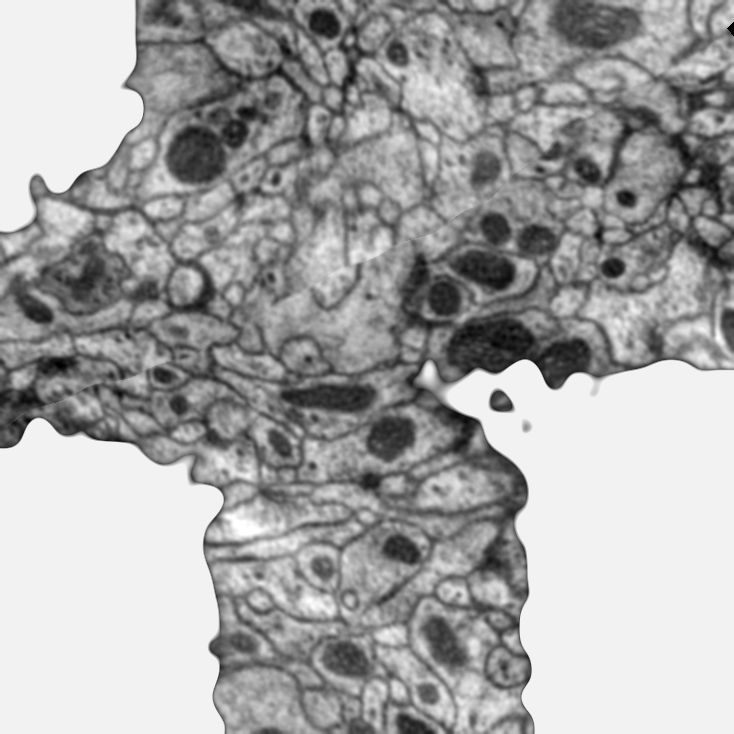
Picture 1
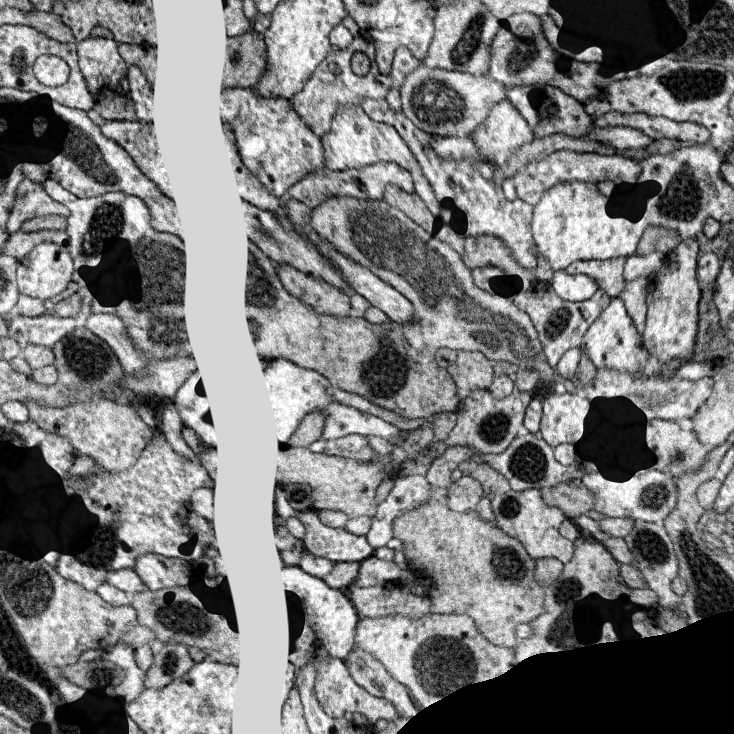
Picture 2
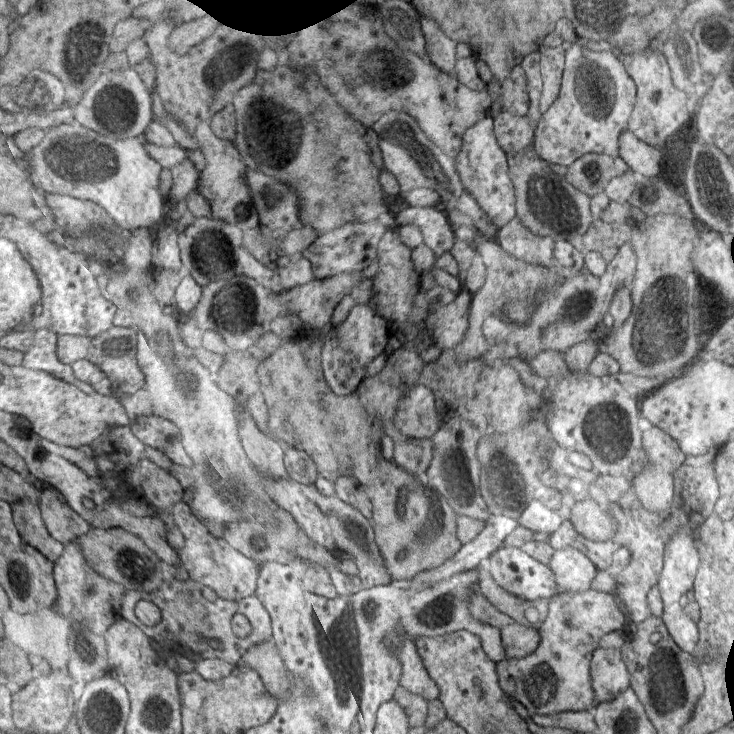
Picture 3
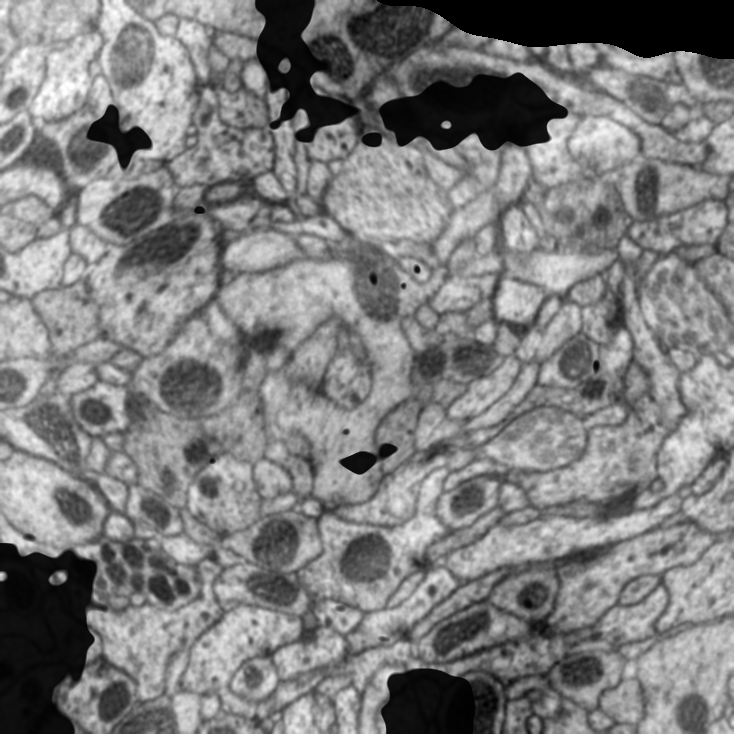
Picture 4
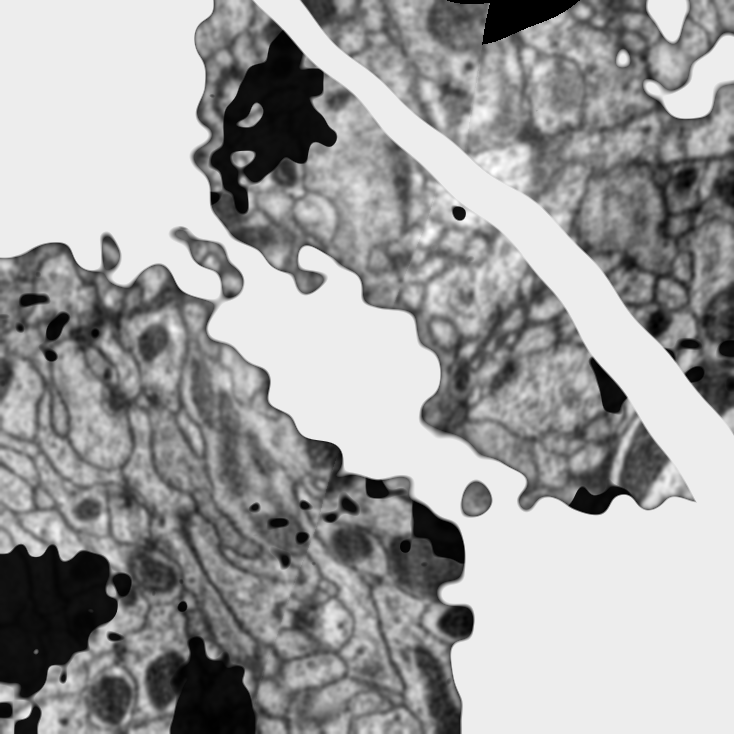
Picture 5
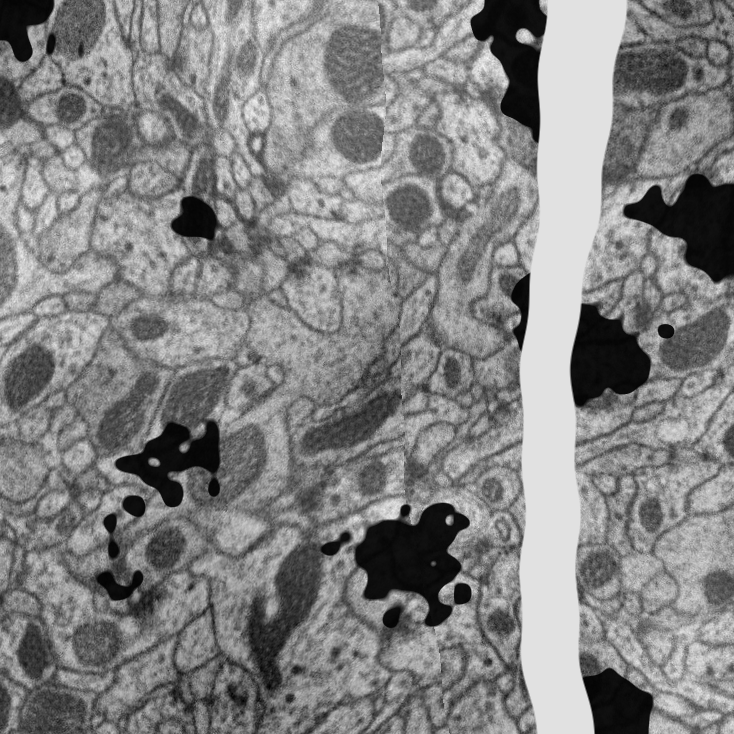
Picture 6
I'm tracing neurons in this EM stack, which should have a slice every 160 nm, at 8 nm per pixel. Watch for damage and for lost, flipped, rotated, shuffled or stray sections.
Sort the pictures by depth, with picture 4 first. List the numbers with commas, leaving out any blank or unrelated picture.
4, 1, 6, 3, 2, 5

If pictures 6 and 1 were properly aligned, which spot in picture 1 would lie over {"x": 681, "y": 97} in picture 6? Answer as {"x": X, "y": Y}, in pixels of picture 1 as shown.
{"x": 17, "y": 305}

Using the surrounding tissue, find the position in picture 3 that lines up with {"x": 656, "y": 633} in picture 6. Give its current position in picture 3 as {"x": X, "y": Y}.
{"x": 28, "y": 701}

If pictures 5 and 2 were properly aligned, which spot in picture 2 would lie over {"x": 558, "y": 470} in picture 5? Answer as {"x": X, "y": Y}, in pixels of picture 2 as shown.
{"x": 71, "y": 444}

